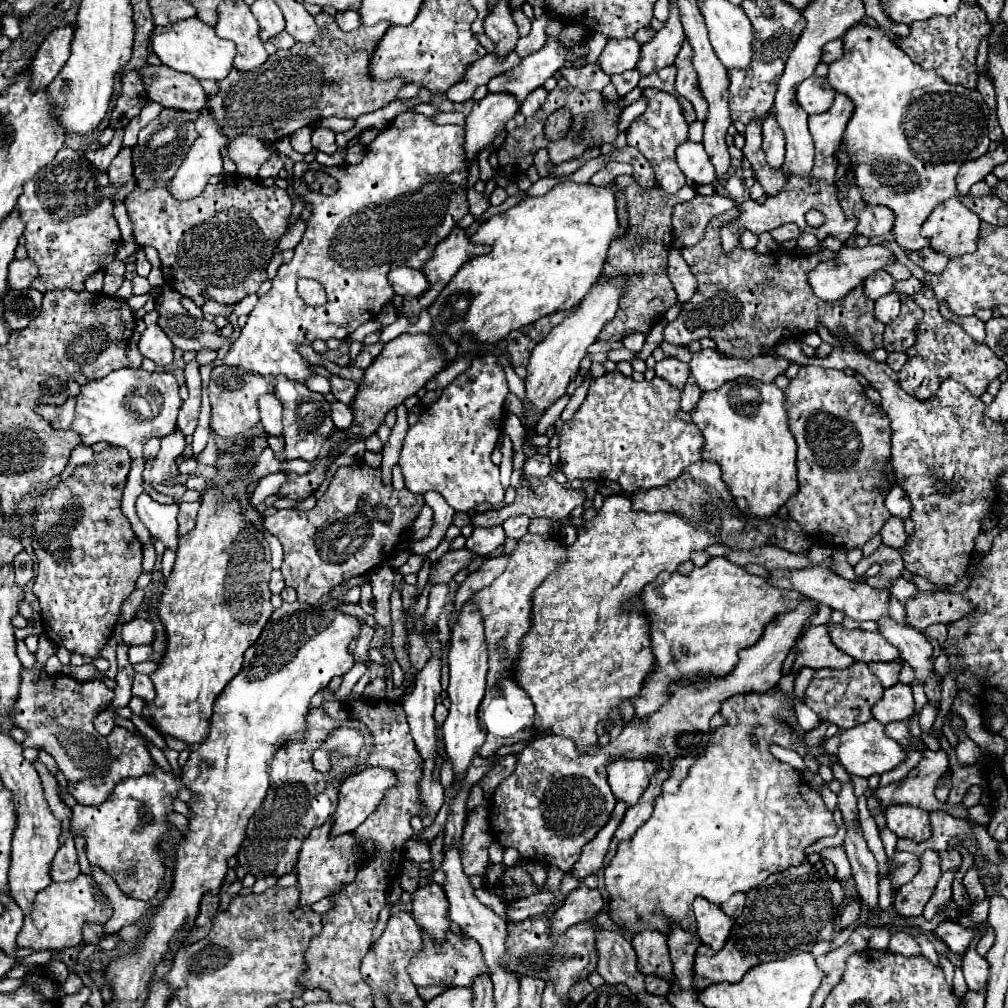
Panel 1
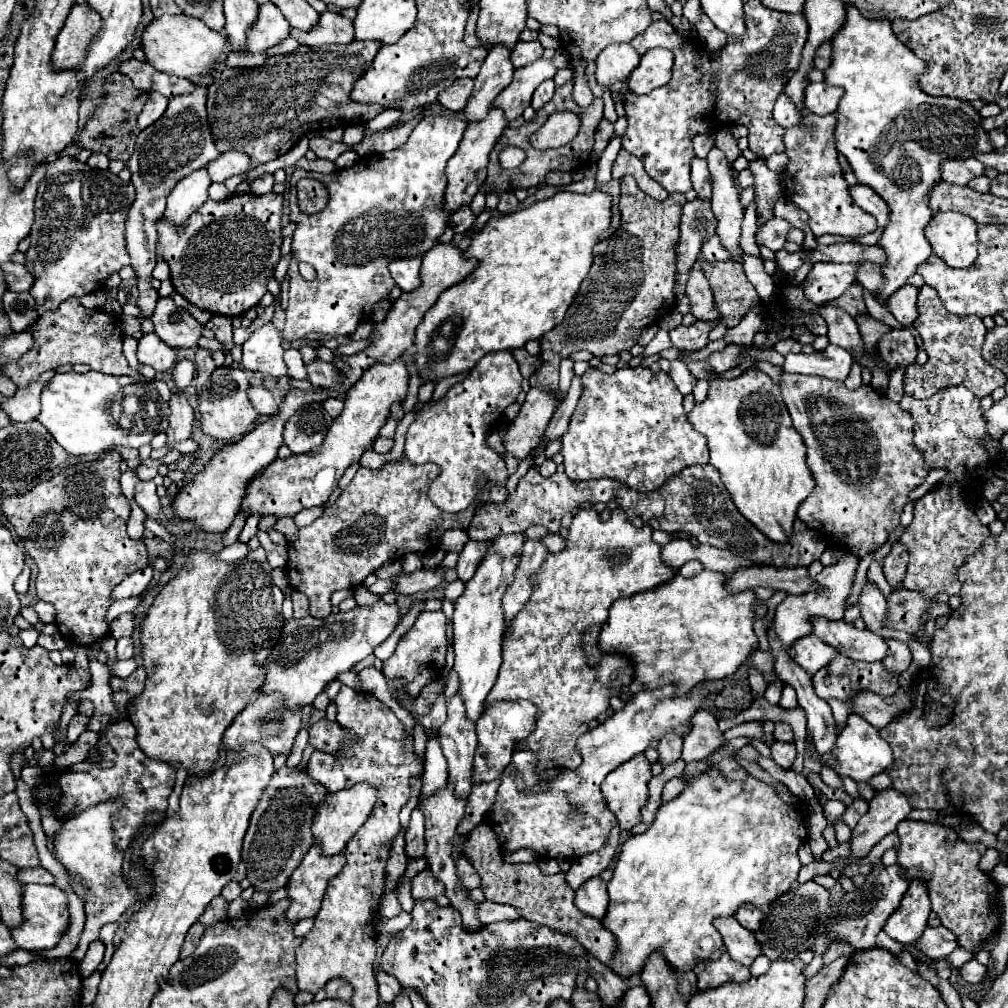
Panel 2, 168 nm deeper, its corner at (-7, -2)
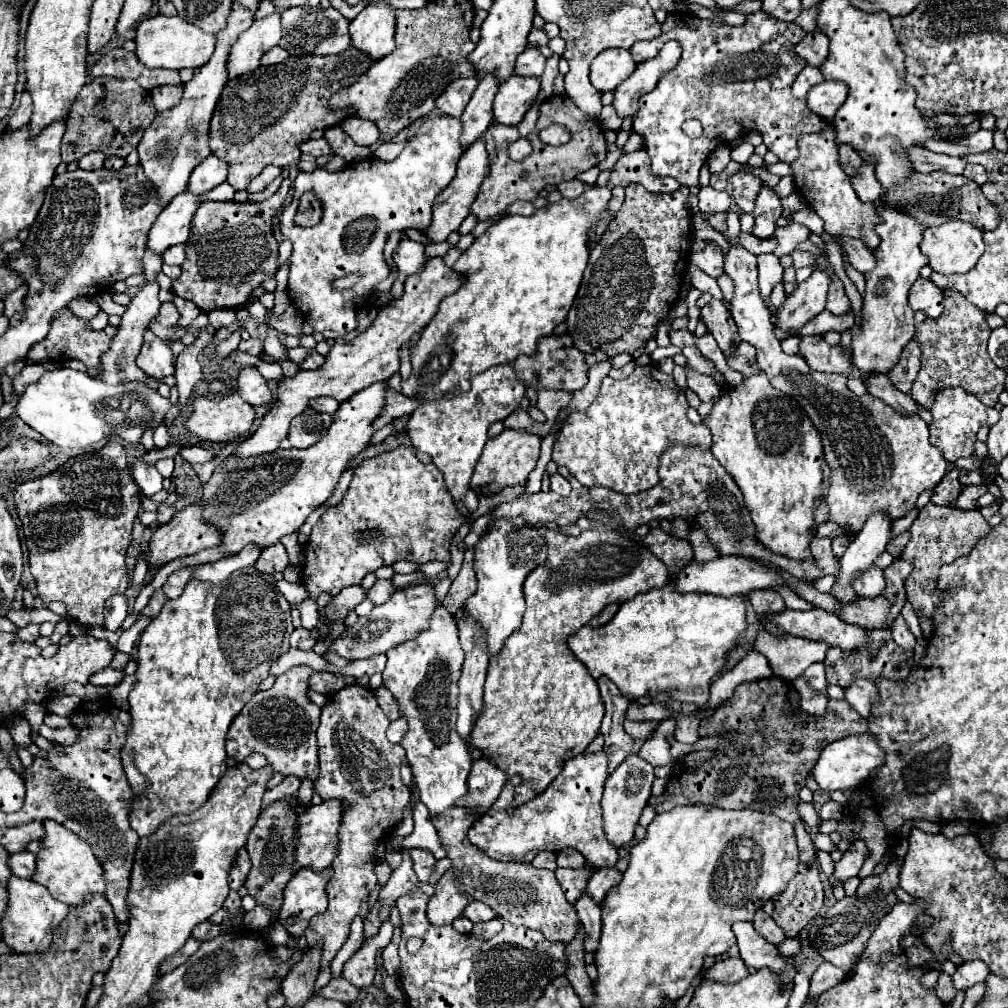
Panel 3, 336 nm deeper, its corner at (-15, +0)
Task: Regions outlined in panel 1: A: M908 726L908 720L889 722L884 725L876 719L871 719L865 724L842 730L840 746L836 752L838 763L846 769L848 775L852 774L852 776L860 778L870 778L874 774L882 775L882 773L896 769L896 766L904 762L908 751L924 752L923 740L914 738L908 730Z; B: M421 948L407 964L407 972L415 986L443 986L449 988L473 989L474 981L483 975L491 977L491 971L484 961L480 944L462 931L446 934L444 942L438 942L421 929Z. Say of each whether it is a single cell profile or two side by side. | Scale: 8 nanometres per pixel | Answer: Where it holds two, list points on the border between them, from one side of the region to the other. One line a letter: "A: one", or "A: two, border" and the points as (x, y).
A: two, border (885, 725), (883, 727), (884, 733), (907, 752)
B: one

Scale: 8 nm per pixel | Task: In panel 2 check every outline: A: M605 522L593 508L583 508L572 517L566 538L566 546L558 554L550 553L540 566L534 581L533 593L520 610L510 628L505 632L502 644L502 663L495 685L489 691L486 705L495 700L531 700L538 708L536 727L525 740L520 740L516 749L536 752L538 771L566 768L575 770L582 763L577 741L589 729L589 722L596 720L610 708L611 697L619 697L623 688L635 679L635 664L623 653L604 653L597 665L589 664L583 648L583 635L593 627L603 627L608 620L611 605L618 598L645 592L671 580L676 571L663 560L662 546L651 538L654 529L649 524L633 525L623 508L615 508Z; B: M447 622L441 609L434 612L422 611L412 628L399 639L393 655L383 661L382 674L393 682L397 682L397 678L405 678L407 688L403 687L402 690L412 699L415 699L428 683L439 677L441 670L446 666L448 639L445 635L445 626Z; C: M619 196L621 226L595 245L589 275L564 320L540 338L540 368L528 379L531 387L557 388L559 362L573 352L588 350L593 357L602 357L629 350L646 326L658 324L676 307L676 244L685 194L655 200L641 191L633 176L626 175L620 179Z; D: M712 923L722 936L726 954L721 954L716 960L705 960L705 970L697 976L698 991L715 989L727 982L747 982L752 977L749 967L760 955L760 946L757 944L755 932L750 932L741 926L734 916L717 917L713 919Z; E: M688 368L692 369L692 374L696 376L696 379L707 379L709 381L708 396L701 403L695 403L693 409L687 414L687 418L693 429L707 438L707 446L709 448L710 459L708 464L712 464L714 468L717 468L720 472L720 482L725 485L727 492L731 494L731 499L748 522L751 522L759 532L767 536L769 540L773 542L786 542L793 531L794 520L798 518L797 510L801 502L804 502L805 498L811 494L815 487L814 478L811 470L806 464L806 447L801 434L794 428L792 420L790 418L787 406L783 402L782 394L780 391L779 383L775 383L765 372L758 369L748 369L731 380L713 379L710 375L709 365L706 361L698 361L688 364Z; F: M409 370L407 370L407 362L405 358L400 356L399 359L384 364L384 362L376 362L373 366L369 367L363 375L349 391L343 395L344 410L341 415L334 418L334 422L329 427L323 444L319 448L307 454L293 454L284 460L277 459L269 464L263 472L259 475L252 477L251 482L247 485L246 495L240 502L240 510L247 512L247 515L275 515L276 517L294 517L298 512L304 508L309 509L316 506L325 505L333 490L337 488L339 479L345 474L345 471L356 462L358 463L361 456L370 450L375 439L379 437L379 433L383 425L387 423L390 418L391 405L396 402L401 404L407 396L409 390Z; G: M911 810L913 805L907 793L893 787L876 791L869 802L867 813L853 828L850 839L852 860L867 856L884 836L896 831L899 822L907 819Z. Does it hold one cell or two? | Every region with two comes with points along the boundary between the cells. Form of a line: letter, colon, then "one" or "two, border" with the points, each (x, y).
A: one
B: one
C: one
D: two, border (726, 954), (737, 961), (748, 967)
E: one
F: one
G: one

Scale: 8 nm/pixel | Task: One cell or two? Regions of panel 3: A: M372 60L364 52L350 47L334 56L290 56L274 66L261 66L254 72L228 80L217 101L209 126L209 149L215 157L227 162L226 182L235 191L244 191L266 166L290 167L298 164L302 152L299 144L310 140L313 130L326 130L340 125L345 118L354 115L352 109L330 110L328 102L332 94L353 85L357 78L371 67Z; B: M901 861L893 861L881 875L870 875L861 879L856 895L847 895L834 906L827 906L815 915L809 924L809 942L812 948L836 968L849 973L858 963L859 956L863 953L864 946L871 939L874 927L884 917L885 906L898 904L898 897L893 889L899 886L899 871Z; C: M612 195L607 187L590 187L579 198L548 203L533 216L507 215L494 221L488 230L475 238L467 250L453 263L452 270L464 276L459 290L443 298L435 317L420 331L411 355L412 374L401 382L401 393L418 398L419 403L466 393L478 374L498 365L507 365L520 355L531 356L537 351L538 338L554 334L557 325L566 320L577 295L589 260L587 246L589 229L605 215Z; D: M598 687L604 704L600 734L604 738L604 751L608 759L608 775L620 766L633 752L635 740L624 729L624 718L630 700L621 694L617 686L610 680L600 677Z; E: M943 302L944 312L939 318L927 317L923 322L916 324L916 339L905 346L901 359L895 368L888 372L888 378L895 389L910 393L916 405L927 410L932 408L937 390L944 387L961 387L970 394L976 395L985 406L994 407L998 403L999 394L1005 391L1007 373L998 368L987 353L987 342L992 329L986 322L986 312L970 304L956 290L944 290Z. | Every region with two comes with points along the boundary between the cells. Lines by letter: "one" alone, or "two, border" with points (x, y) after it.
A: one
B: one
C: one
D: one
E: two, border (916, 338), (920, 350), (919, 369), (909, 390), (910, 392)

